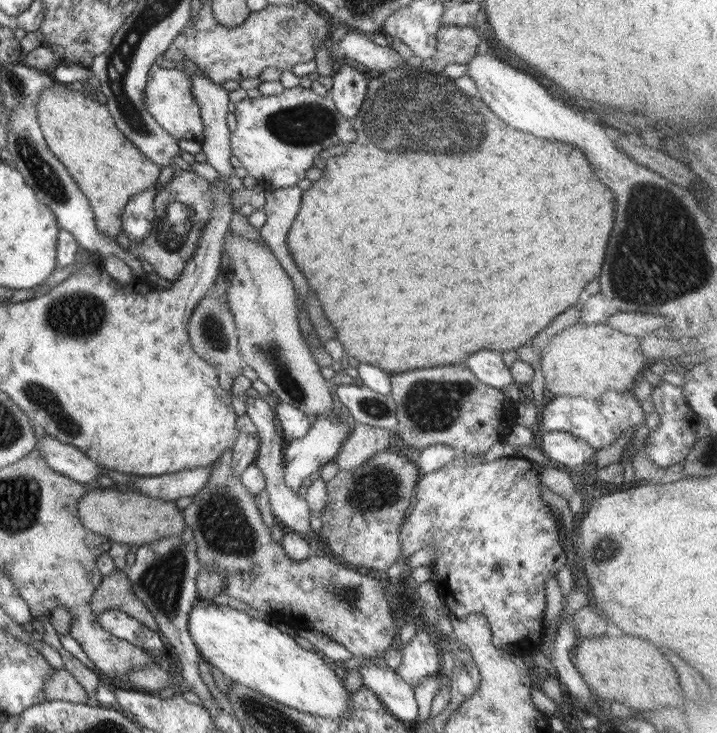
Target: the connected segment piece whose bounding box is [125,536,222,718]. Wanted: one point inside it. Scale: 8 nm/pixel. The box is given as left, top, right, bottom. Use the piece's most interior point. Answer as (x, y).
(163, 574)

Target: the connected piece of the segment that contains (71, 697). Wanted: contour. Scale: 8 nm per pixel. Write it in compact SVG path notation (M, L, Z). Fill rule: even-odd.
M64 668L54 669L52 676L44 682L44 695L48 701L62 700L74 704L86 704L88 700L84 687Z

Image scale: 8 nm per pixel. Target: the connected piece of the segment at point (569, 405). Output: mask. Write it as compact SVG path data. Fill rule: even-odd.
M631 389L616 392L609 390L598 400L593 398L570 398L570 396L551 397L546 404L546 408L541 411L544 431L556 430L558 432L568 432L585 440L596 450L607 448L624 432L634 431L640 423L644 421L644 413L640 403L636 401L637 395L632 397Z

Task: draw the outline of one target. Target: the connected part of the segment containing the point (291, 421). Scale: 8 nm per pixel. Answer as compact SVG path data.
M269 397L274 404L275 415L278 416L278 422L280 422L280 428L286 436L286 440L298 440L304 438L304 435L309 432L312 422L314 420L313 415L307 415L305 412L298 410L291 404L280 400L273 400L273 397Z

